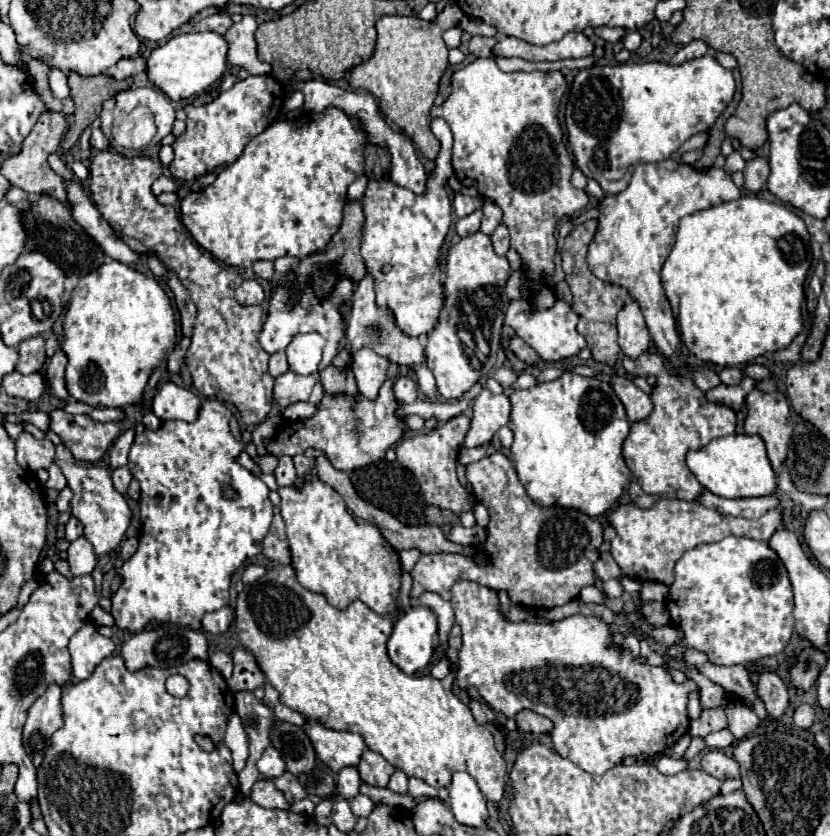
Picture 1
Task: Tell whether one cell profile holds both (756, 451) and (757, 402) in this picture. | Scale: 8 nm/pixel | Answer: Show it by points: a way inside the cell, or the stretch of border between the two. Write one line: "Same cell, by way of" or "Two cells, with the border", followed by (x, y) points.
Two cells, with the border (745, 433), (749, 435), (758, 434), (758, 436), (762, 437), (767, 448), (768, 460), (770, 460), (772, 468), (777, 471)

